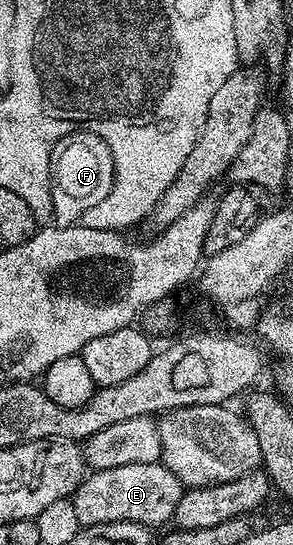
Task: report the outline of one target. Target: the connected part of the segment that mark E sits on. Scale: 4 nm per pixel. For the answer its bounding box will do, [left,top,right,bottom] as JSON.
[73,462,184,529]

